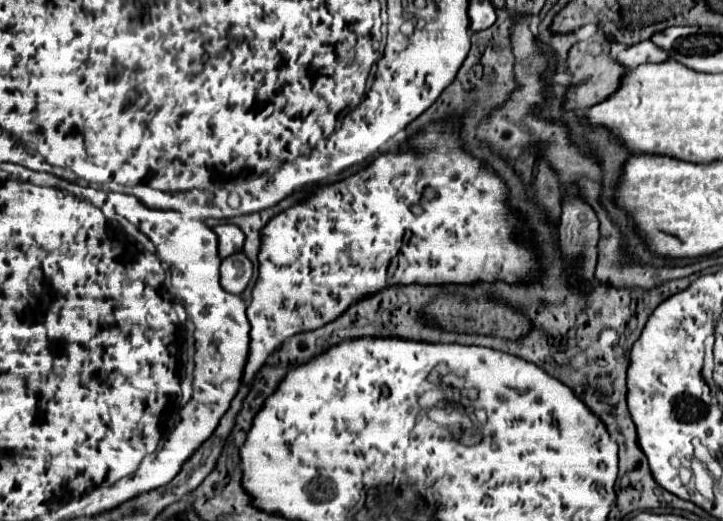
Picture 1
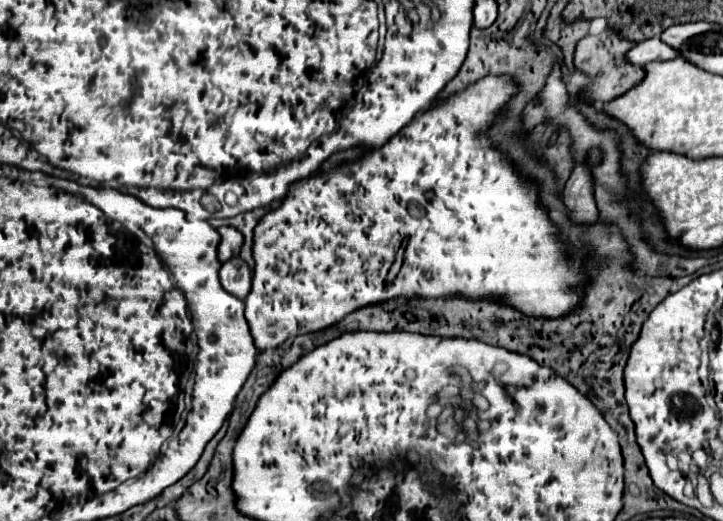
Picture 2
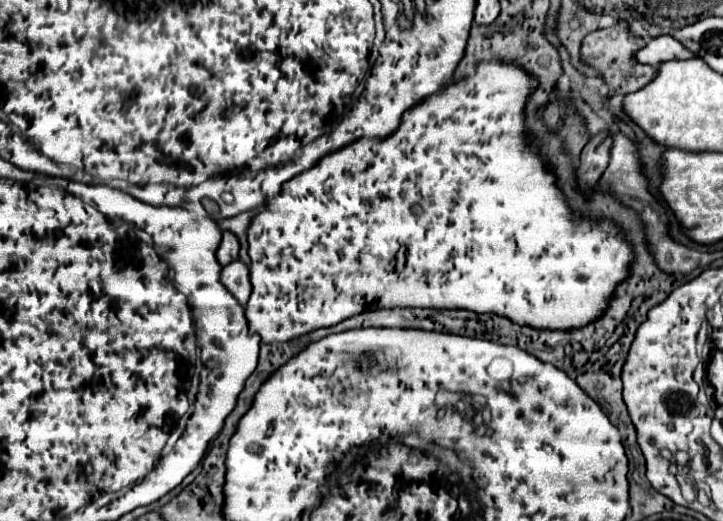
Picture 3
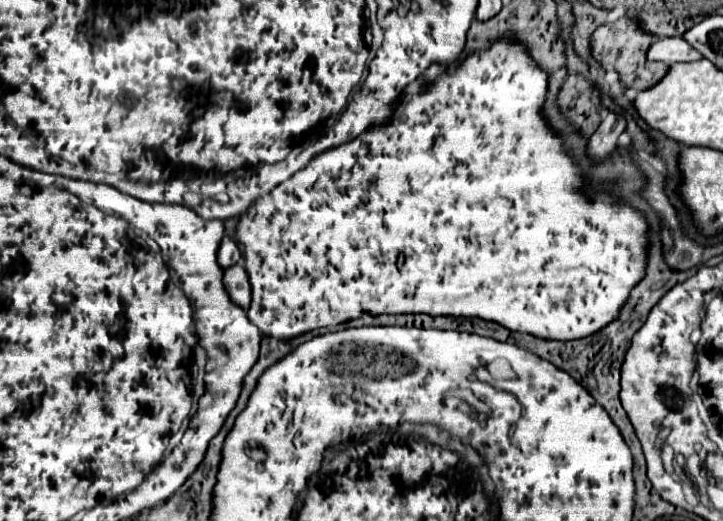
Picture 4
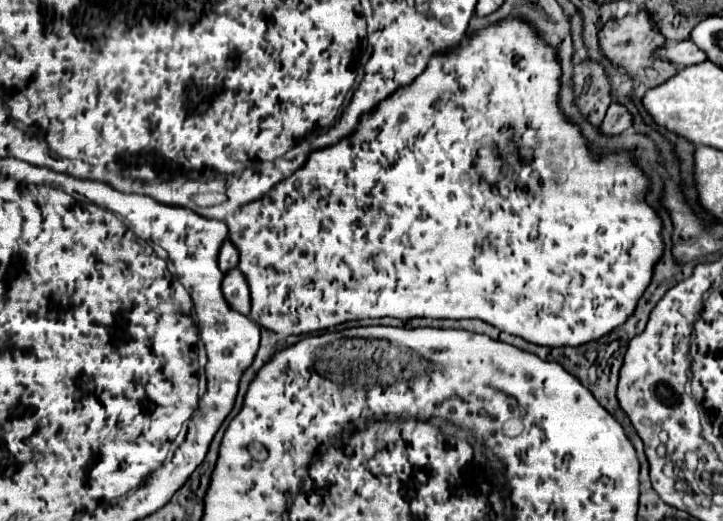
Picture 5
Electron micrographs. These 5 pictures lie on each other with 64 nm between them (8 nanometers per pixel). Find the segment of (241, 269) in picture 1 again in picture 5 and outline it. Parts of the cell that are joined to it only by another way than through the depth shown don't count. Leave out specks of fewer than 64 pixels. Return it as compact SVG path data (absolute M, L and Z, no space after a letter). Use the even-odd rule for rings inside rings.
M238 268L230 270L222 280L222 294L232 310L250 316L250 292L244 276Z

